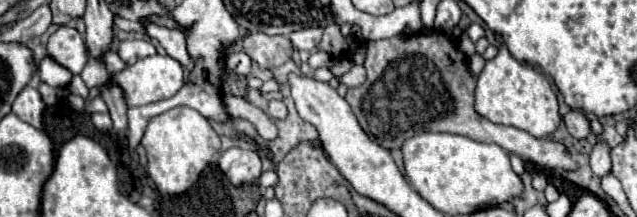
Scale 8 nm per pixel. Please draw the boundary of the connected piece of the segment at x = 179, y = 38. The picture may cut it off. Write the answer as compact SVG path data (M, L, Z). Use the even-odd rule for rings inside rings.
M143 25L145 29L145 35L151 37L151 39L157 39L161 41L161 45L167 49L167 53L177 59L189 73L193 71L195 67L195 61L191 59L189 51L187 51L187 45L185 45L185 37L181 31L173 31L173 29L163 29L159 25Z

